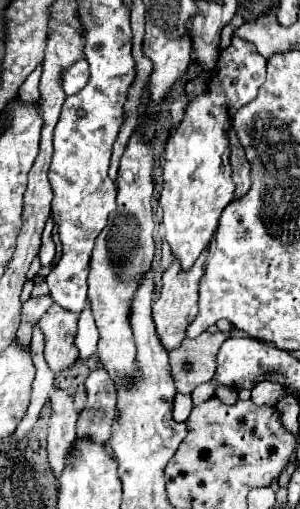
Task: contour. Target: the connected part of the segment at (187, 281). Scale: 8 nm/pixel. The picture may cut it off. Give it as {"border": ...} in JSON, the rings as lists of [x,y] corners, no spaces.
{"border":[[[209,248],[203,252],[203,256],[199,256],[199,260],[187,272],[183,272],[179,268],[179,262],[177,260],[173,260],[169,264],[169,268],[163,272],[163,288],[161,288],[161,294],[159,294],[157,302],[153,304],[153,320],[155,320],[157,334],[159,334],[159,338],[161,338],[161,342],[163,342],[163,346],[167,350],[179,346],[185,340],[187,326],[197,316],[197,296],[199,296],[197,290],[199,290],[199,280],[205,274],[205,268],[203,266],[205,266],[207,254],[209,254]]]}

